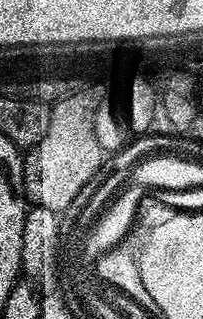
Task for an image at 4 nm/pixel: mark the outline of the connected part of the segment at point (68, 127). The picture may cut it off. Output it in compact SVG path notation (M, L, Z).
M82 94L63 96L53 101L44 138L25 153L22 166L25 195L31 205L61 213L103 164L104 153L96 142L91 105L86 105Z

